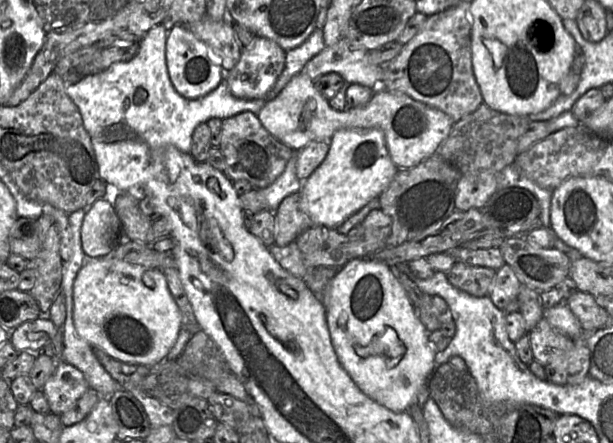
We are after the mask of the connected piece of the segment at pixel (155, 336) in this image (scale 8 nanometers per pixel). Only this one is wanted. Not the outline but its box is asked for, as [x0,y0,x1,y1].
[73,256,182,365]

